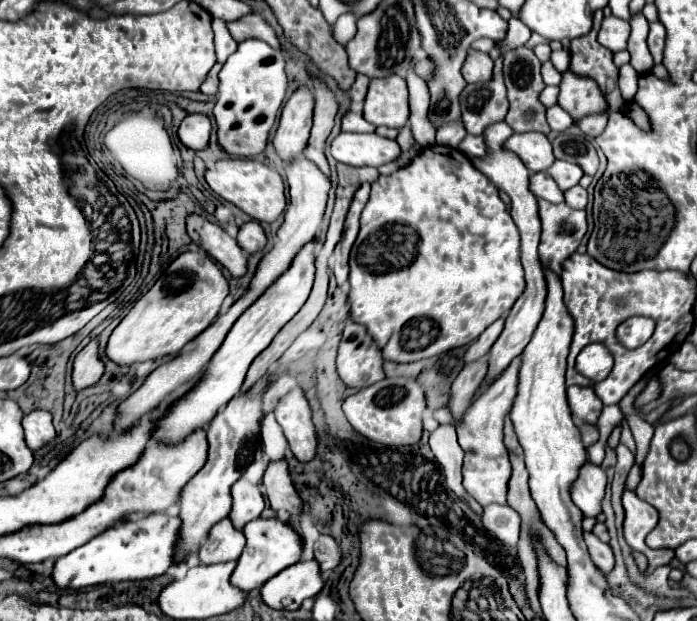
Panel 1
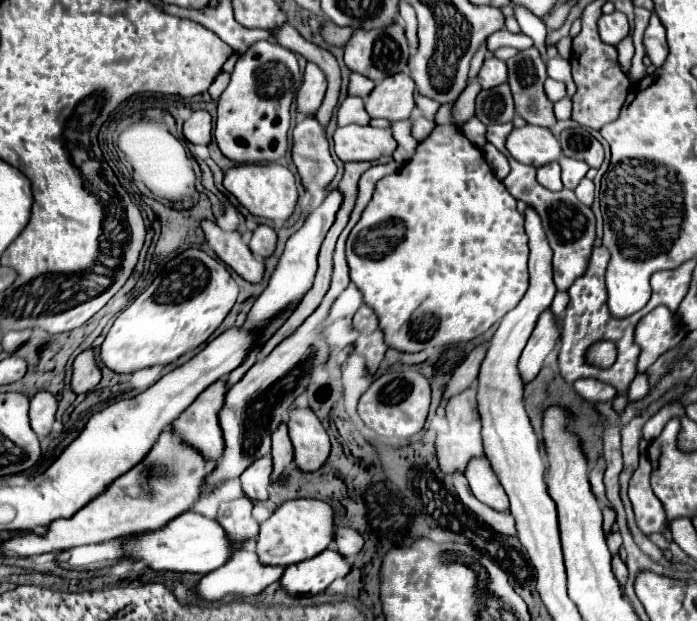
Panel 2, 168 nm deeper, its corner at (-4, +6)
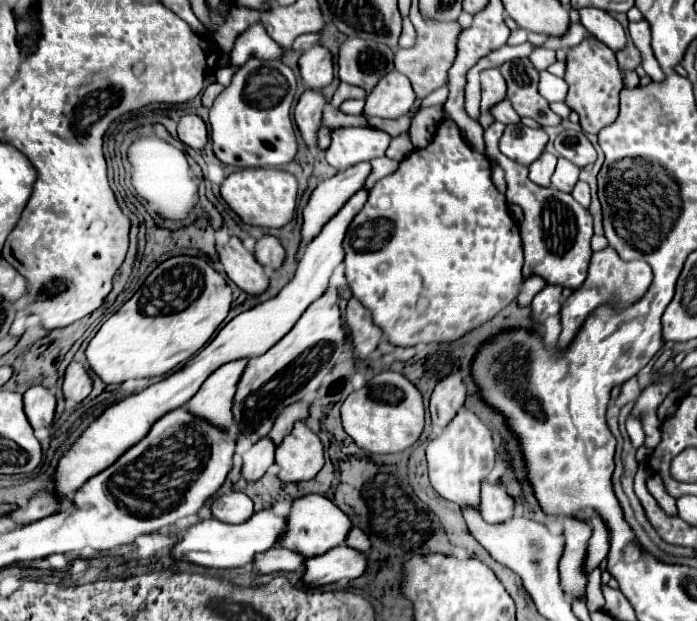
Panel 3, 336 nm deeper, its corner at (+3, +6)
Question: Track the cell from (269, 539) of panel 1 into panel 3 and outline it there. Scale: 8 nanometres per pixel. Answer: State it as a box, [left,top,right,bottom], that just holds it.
[275,495,351,557]

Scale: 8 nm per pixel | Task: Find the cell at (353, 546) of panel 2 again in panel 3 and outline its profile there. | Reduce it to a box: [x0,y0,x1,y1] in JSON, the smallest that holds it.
[345,527,369,553]

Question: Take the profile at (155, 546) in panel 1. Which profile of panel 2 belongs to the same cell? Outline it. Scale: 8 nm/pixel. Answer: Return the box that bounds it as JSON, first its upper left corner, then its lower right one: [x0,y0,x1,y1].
[122,511,246,573]

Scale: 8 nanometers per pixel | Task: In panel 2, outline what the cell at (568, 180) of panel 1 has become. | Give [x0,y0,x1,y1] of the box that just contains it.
[558,157,590,189]

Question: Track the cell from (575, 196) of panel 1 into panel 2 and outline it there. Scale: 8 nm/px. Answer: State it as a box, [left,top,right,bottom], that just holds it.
[574,179,594,205]

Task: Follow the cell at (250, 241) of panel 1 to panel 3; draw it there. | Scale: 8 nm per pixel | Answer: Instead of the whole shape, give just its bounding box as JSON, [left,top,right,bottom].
[255,235,285,269]

